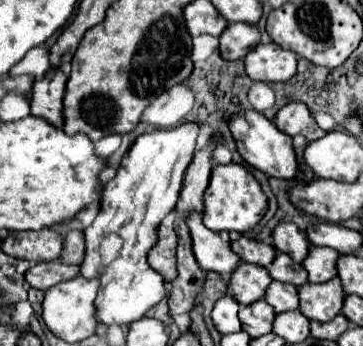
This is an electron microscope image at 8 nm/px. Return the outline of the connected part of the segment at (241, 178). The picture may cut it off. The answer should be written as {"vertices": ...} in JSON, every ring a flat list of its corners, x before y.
{"vertices":[[227,163,227,165,215,165,211,171,211,181,205,193,205,211,203,211,203,223,211,231,239,231,247,233,253,231,263,215,267,213,269,203,265,193,261,191,259,181,239,163]]}

